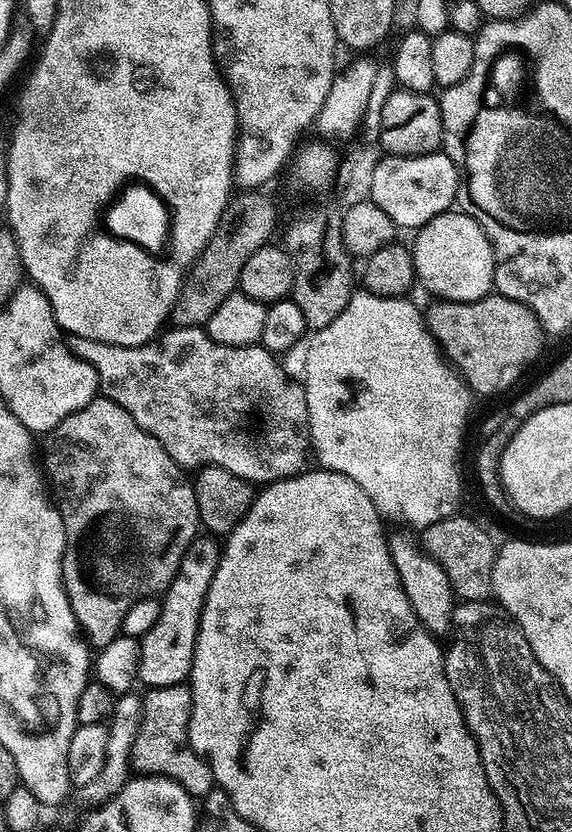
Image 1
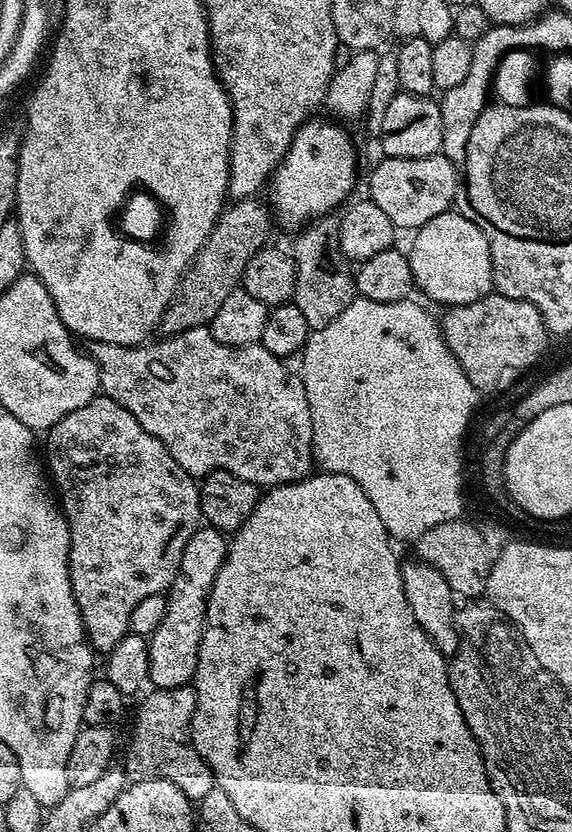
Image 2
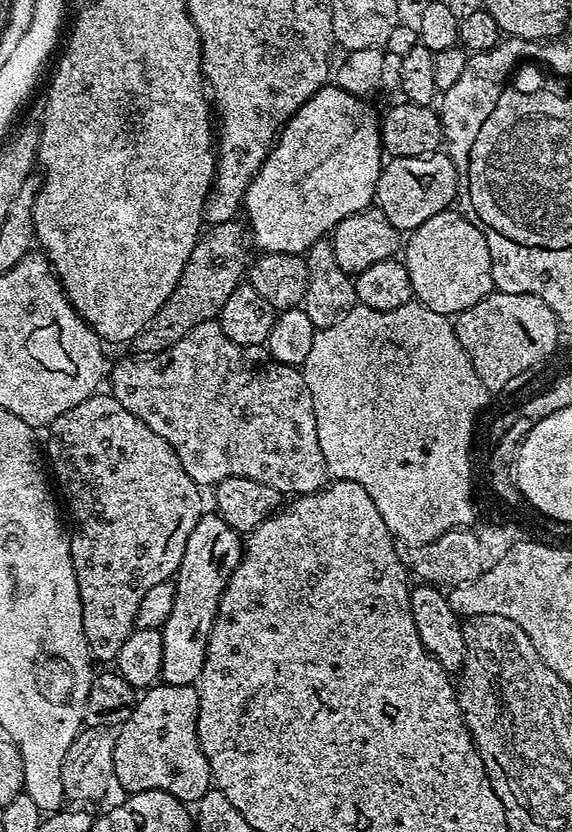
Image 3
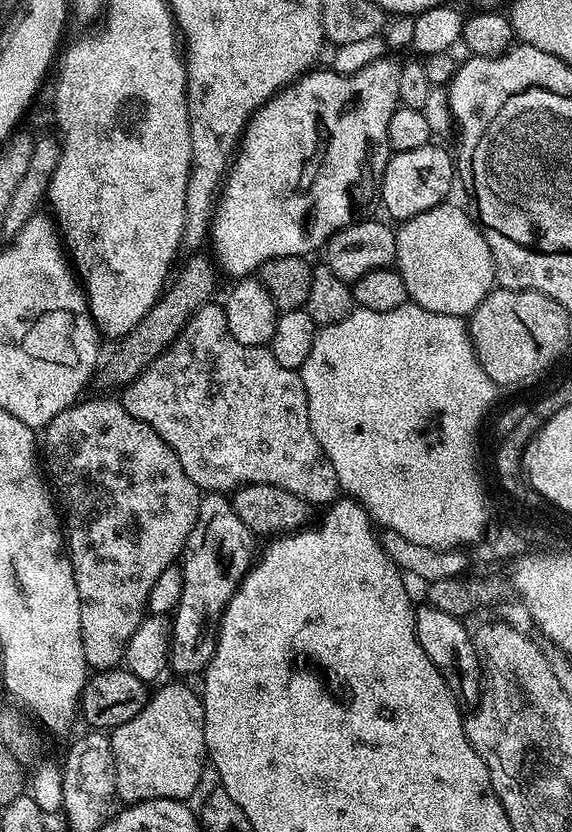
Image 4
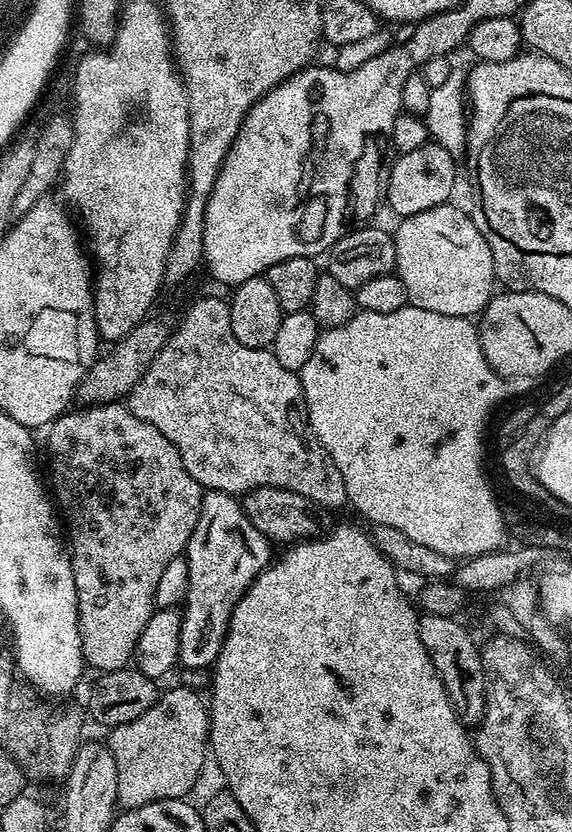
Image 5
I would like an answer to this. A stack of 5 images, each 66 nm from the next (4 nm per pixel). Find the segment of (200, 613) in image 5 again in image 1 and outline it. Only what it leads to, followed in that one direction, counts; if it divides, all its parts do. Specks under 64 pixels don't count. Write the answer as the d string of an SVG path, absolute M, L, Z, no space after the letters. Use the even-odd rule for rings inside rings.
M197 538L186 550L179 573L168 583L160 600L160 617L144 636L139 637L140 661L136 666L139 683L148 688L183 684L191 677L194 646L200 629L200 611L206 602L214 570L222 548L212 540Z

